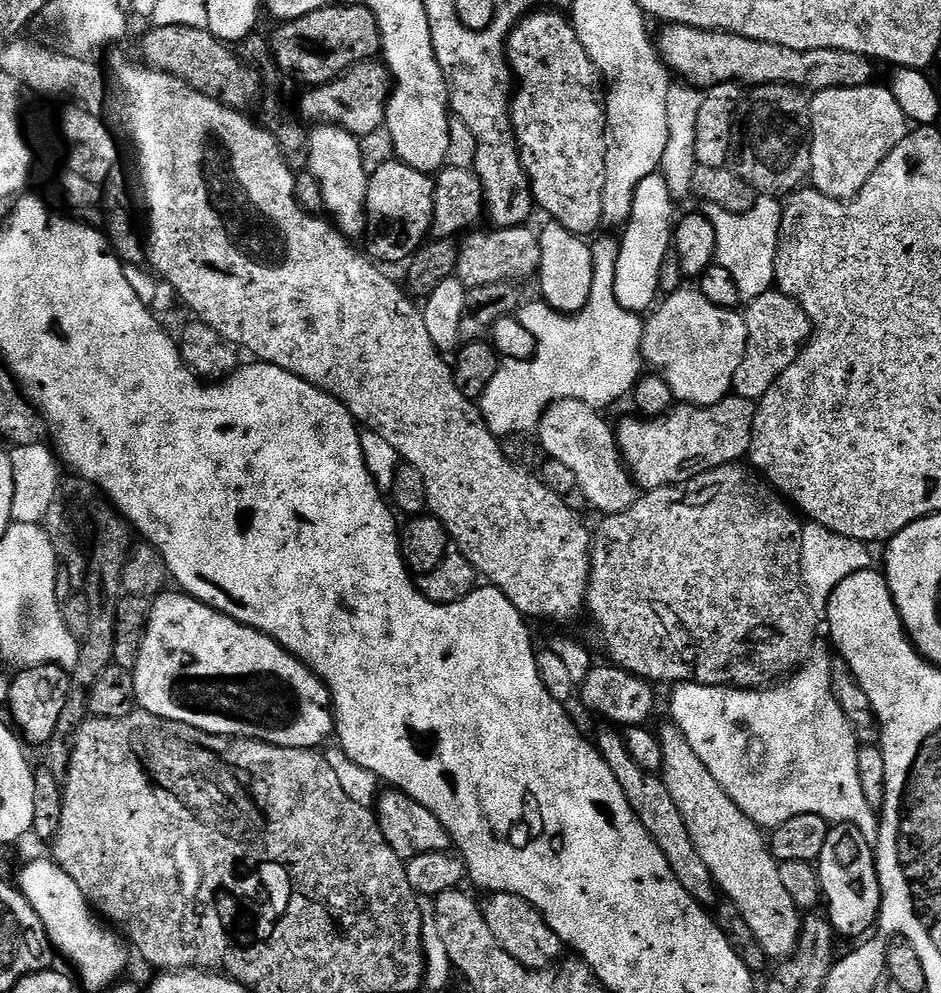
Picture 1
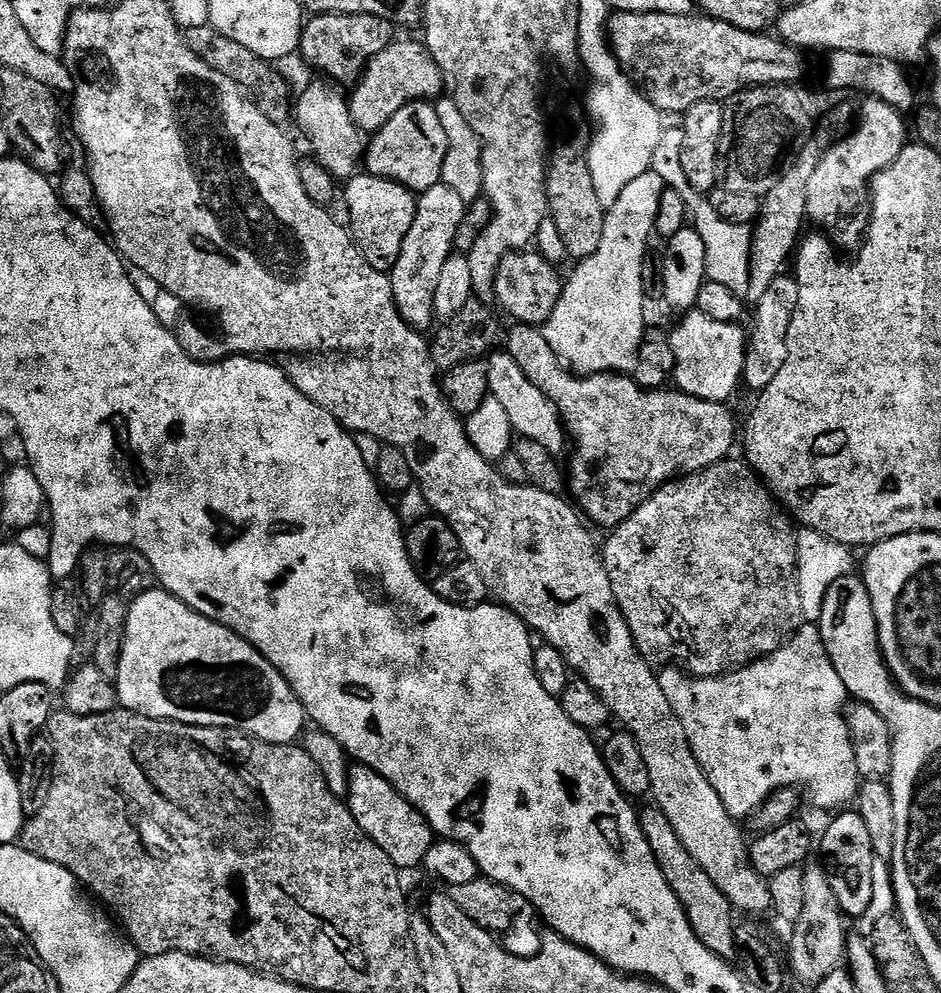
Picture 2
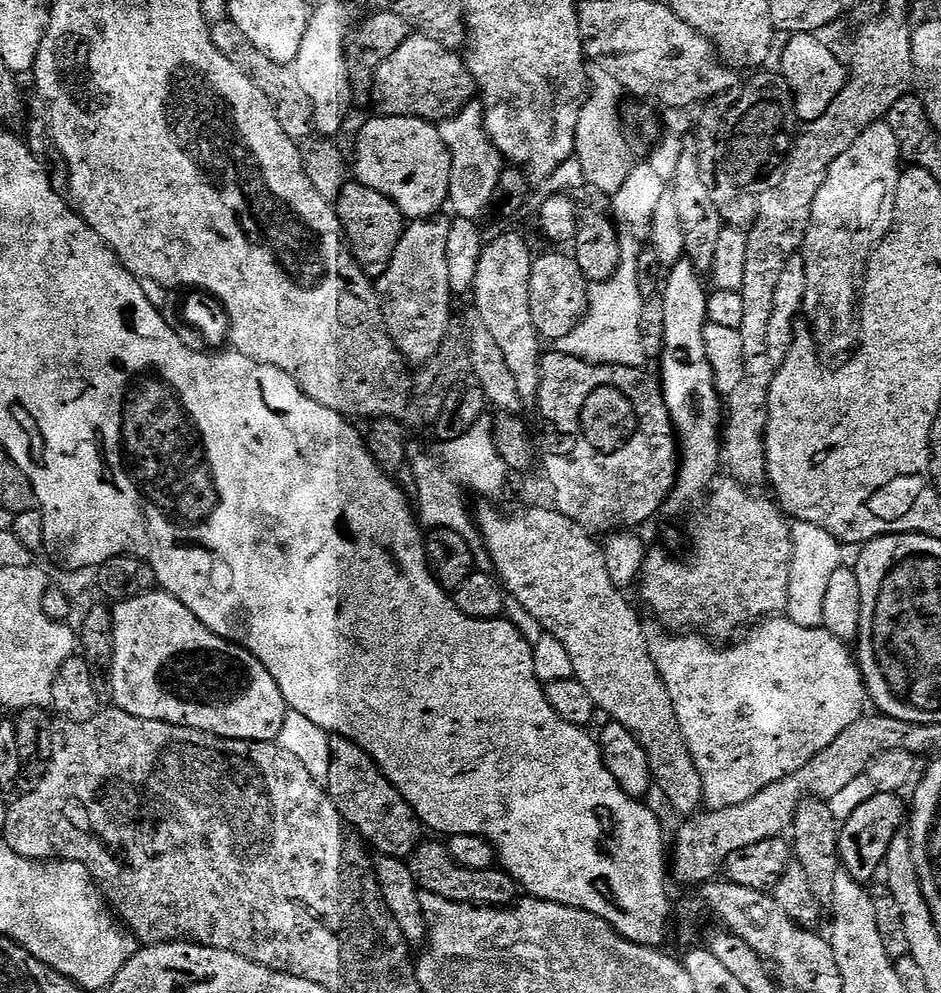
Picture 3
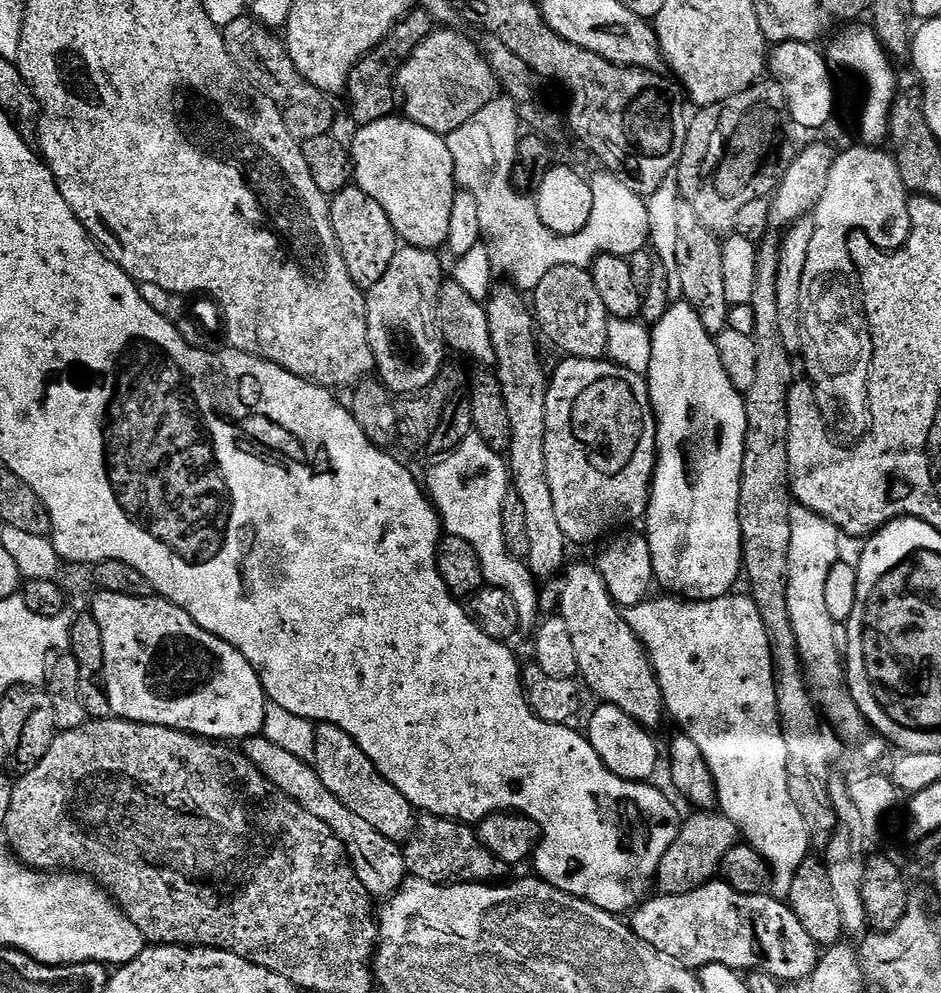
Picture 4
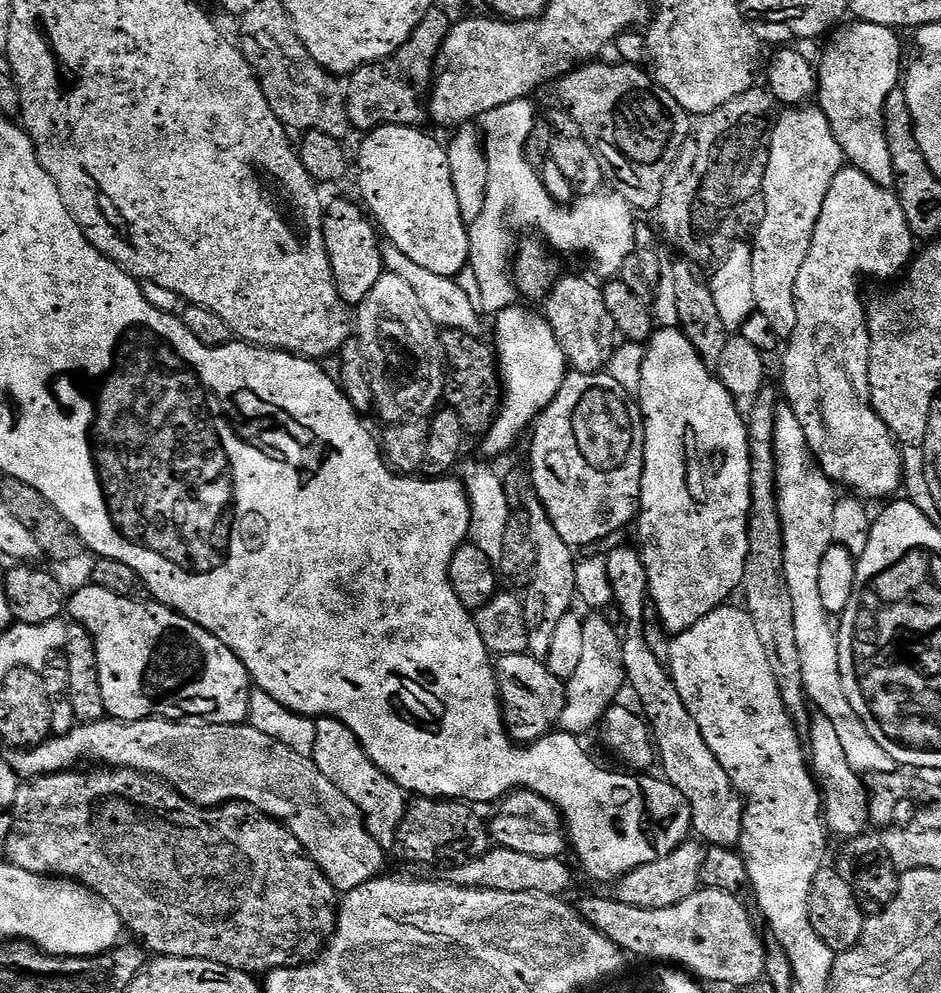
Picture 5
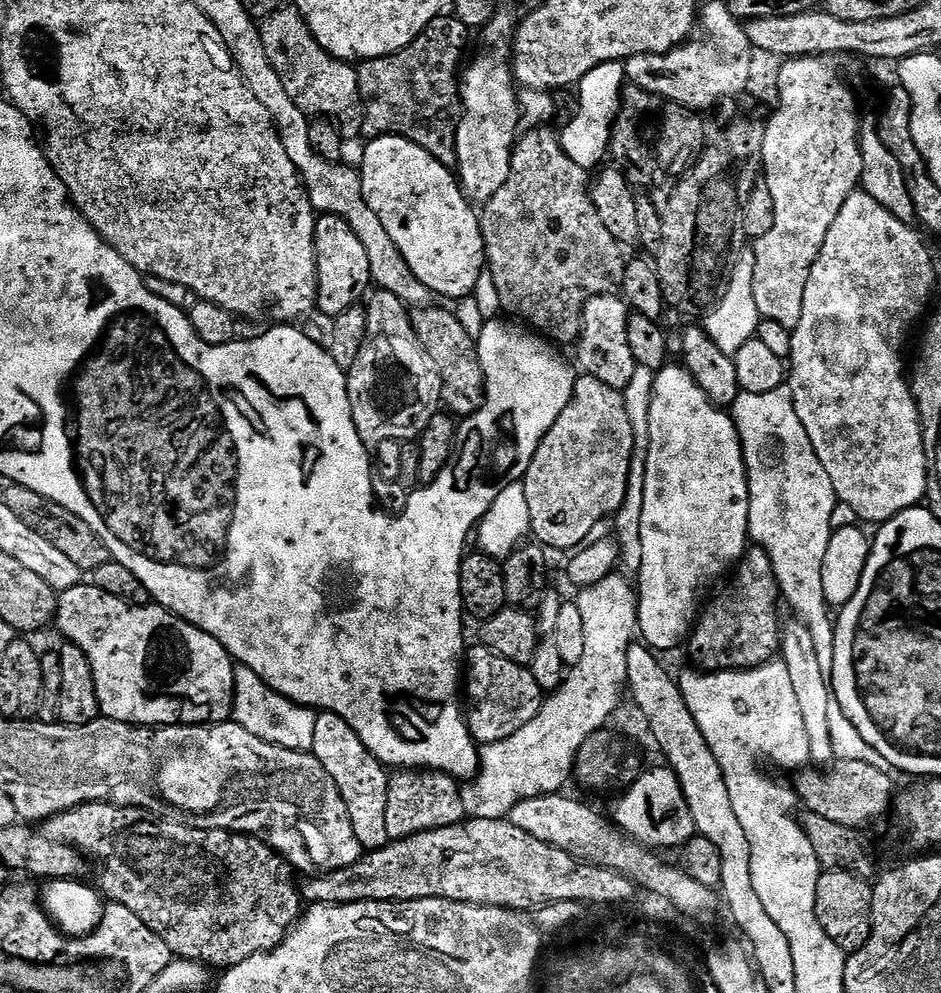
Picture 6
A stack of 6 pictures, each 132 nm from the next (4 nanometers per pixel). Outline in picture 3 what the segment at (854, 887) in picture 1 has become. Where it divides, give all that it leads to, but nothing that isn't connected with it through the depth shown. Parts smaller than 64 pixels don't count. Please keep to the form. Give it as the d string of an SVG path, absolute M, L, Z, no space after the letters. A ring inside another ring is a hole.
M876 792L869 801L862 802L848 821L839 825L840 863L843 871L849 872L859 884L867 885L883 869L884 859L890 850L890 842L906 824L906 804L895 792Z

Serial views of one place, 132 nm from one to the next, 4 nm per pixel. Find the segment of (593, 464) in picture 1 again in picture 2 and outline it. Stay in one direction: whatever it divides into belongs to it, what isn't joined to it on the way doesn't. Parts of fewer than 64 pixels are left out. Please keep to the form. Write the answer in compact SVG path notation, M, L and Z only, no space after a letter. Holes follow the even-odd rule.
M507 350L495 352L493 351L486 360L488 391L491 399L496 400L498 406L502 406L502 410L506 410L508 427L517 437L538 442L538 446L546 446L546 450L560 454L564 448L564 440L566 444L566 425L556 408L556 403L546 394L542 394L542 390L538 390L538 386L534 386L534 382L530 382L526 374L522 374L522 366L518 366L518 362L510 358Z

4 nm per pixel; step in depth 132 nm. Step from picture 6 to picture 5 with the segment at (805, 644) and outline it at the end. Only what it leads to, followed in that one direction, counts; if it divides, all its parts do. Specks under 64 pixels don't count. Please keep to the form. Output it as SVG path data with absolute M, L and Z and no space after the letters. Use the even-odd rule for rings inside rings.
M819 714L813 715L806 729L806 742L812 746L810 771L818 781L822 793L822 815L829 833L833 837L844 836L843 838L865 835L867 828L864 827L869 827L870 824L868 791L861 773L852 769L846 753L842 751L842 741L834 730L834 722Z

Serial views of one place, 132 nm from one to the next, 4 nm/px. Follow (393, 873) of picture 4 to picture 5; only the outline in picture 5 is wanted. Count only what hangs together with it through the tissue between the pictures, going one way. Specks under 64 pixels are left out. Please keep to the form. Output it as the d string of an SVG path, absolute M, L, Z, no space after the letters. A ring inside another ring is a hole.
M105 718L103 720L95 720L92 724L83 722L75 725L77 728L72 728L68 732L68 736L53 735L51 738L44 740L40 745L34 748L25 748L23 750L13 751L7 757L8 765L15 770L16 775L21 778L35 778L37 776L49 776L55 772L67 772L75 769L83 760L101 760L101 765L108 768L132 768L136 772L145 772L147 776L155 776L156 779L164 781L168 787L180 793L184 799L192 804L197 804L199 808L219 808L222 804L230 804L233 802L243 802L252 804L258 810L262 810L268 816L273 816L279 820L294 834L294 838L298 838L298 842L302 842L302 846L307 851L308 856L320 867L322 874L326 874L326 878L336 887L337 893L343 894L354 890L358 886L362 886L366 882L377 879L381 875L380 872L384 868L384 856L386 850L374 839L370 834L370 830L364 824L364 815L358 810L358 806L354 806L354 802L350 802L350 798L346 798L346 794L342 794L342 790L338 790L338 786L334 786L334 782L326 774L322 774L322 770L318 770L318 766L313 762L311 756L303 756L294 750L290 750L290 746L282 746L282 742L274 742L274 738L269 738L267 734L262 734L262 730L254 730L251 724L245 722L242 724L205 724L195 720L161 720L153 718L150 720L114 720Z

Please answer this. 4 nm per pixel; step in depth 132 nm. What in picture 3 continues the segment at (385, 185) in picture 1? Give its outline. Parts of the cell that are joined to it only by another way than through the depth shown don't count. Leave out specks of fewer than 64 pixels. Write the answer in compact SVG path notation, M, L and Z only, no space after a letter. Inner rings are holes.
M349 182L340 195L338 215L340 227L344 229L344 239L360 268L370 278L384 276L390 266L390 258L394 258L394 250L406 227L406 217L398 210L398 206L394 206L394 202L390 202L390 198L386 198L386 194L378 194L378 190L370 190L365 184L359 182Z

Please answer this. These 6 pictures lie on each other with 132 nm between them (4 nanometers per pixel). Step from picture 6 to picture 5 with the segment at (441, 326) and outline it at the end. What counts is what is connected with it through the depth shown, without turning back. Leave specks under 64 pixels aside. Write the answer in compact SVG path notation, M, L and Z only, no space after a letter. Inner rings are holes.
M451 330L445 331L442 336L446 364L450 369L450 378L445 379L444 382L444 400L446 401L447 407L452 408L458 414L458 418L462 418L462 426L464 427L465 433L467 433L469 437L476 436L476 438L482 438L492 428L492 423L496 421L496 415L499 414L500 405L502 403L502 381L498 371L498 361L493 345L491 343L483 344L483 342L479 340L480 338L479 335L470 332L453 332Z

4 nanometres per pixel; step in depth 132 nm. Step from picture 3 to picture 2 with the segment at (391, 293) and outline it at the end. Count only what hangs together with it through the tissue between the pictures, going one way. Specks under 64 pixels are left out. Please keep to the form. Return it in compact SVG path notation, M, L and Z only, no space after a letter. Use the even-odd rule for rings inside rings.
M443 182L419 193L414 226L410 226L410 234L406 234L406 242L402 242L402 254L398 254L398 262L390 273L396 309L411 328L425 330L436 320L434 290L438 290L442 266L454 255L452 247L464 224L464 208L466 201Z

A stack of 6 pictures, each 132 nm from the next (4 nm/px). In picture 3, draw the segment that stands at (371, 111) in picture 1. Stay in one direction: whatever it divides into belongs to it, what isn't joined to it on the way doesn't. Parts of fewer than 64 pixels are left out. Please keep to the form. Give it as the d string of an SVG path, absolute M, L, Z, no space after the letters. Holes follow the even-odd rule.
M413 34L406 38L406 42L402 42L402 46L398 46L398 50L394 50L394 54L390 54L390 58L386 58L386 62L382 62L382 66L376 68L376 74L372 78L372 99L371 107L376 107L375 111L381 116L409 116L410 118L418 118L419 120L431 120L439 122L441 120L449 120L454 114L461 112L463 108L473 99L474 85L472 83L472 75L468 72L468 65L465 57L460 52L452 52L446 49L439 42L434 42L434 38L426 38L419 34Z

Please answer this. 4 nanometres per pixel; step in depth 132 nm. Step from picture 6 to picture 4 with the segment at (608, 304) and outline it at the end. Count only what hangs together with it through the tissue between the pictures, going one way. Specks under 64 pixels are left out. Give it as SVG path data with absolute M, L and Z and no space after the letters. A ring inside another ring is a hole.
M558 266L554 270L550 270L550 274L546 274L546 278L542 278L542 282L538 282L534 293L534 299L536 299L536 304L534 300L534 320L538 325L539 331L544 332L548 335L548 340L556 348L561 348L564 351L564 354L567 354L569 357L577 356L583 360L599 360L605 355L608 351L608 321L610 319L608 311L606 310L605 304L602 303L602 298L598 295L598 286L594 286L592 281L592 274L589 269L586 268L575 268L574 266Z

